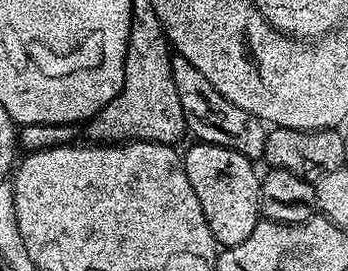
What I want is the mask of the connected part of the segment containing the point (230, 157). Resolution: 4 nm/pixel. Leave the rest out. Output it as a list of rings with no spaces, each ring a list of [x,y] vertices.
[[[198,141],[189,151],[184,151],[183,161],[187,180],[191,180],[191,188],[195,188],[195,196],[199,196],[199,208],[203,208],[203,216],[213,233],[218,247],[228,248],[235,244],[243,244],[251,232],[255,232],[261,218],[261,180],[259,170],[247,156],[235,152],[231,148],[216,146],[210,142]]]

